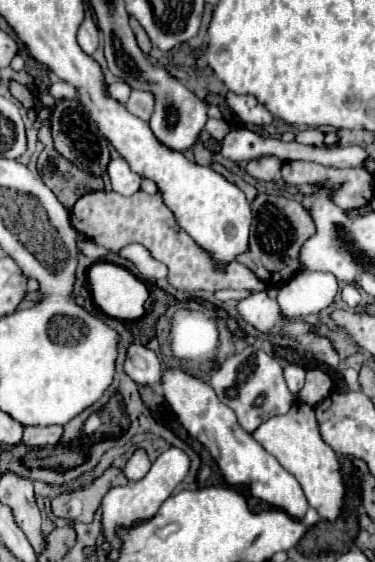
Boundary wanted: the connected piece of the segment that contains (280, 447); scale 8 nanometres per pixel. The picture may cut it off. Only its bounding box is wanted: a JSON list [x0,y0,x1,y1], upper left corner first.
[252,401,344,521]

